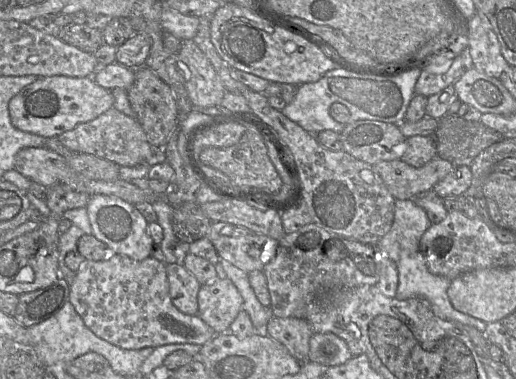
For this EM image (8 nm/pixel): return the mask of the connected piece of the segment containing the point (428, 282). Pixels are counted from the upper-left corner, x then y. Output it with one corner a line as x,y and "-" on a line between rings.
396,200
394,220
391,229
380,239
375,247
396,264
399,283
396,296
399,300
420,298
425,300
433,313
445,320
456,321
466,326
473,326
483,332
487,323
470,315
456,310
447,294
451,280
445,276
431,273
426,265
425,258
419,249
419,241
429,228
430,222
426,212
417,206
413,200

